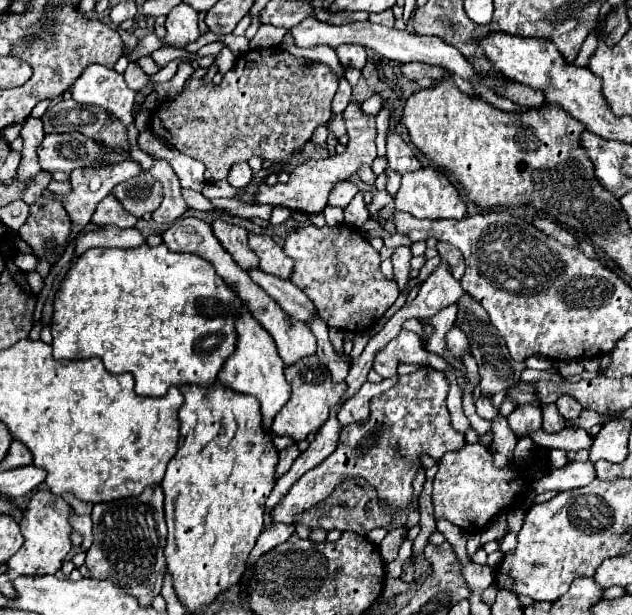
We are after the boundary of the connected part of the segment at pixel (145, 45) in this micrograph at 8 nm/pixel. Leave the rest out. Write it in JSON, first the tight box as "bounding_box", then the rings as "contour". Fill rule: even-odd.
{"bounding_box":[130,32,164,61],"contour":[[[154,32],[150,33],[140,41],[138,50],[131,55],[130,60],[138,61],[142,57],[150,56],[152,51],[162,48],[164,44],[160,40],[162,39],[159,39]]]}

